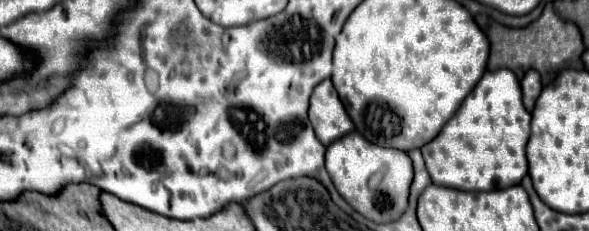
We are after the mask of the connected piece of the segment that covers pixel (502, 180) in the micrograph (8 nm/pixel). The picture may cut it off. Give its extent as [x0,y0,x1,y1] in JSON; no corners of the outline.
[422,69,532,191]

